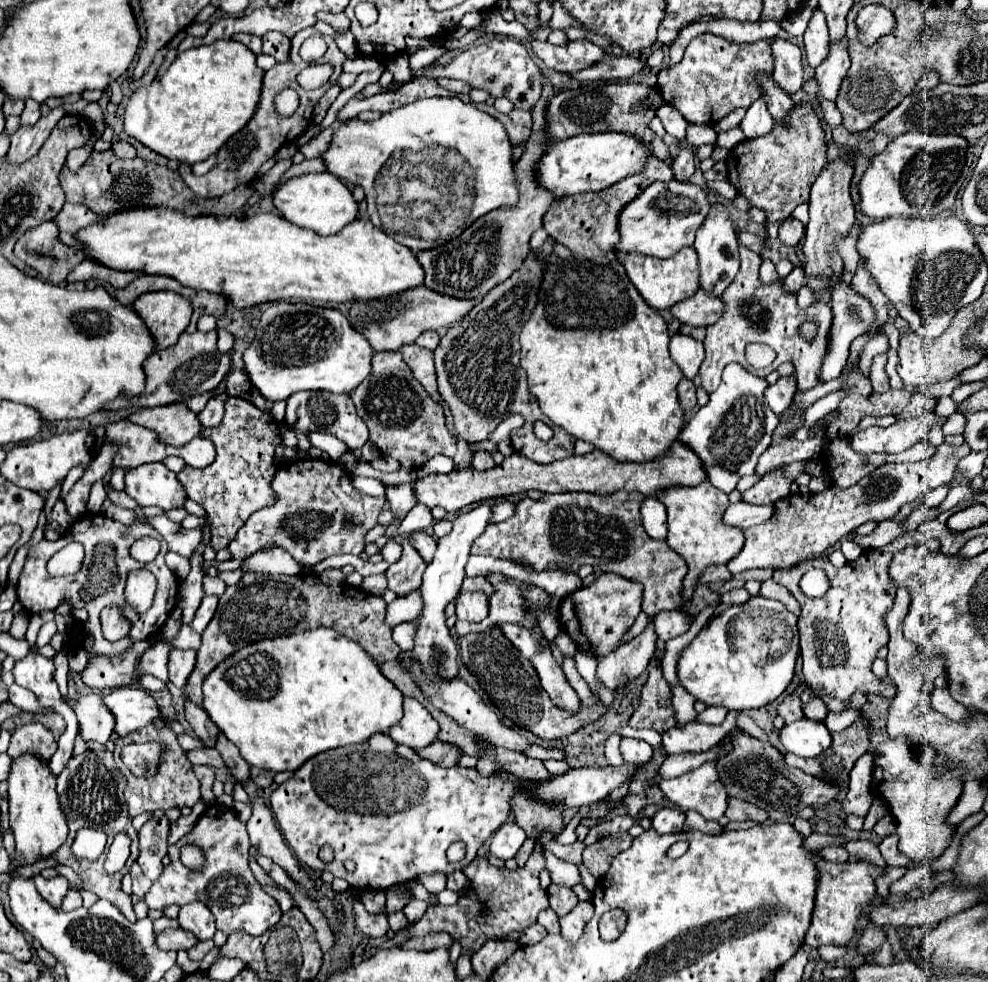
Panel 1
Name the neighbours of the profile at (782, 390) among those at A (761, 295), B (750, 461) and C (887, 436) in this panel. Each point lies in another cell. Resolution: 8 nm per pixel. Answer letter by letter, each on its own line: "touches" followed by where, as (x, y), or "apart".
A: touches (796, 382)
B: touches (767, 402)
C: apart

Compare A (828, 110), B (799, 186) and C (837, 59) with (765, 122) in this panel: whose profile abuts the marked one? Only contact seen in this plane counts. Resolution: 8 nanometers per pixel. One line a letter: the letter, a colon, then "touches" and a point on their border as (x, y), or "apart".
A: apart
B: touches (762, 135)
C: apart

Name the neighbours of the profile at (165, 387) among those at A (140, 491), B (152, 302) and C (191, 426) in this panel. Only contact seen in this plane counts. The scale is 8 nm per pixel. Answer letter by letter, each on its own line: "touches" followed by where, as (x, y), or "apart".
A: apart
B: touches (173, 344)
C: touches (164, 404)

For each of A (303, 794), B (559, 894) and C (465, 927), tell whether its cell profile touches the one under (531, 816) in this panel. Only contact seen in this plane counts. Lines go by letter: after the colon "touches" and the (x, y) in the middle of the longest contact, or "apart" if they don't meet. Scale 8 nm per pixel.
A: touches (534, 800)
B: apart
C: touches (527, 859)

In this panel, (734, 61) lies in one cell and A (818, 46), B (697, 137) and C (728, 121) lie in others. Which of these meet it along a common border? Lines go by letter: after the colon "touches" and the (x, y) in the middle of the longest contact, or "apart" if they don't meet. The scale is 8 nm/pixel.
A: apart
B: touches (701, 123)
C: touches (729, 113)

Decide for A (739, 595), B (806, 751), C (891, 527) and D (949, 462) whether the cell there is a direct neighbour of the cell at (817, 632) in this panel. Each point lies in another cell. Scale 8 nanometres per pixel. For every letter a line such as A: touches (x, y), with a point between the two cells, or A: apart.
A: apart
B: apart
C: touches (886, 543)
D: touches (798, 563)

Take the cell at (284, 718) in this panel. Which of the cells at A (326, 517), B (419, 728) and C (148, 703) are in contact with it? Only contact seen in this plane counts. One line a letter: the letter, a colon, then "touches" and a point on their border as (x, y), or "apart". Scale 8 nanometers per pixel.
A: apart
B: touches (401, 718)
C: apart

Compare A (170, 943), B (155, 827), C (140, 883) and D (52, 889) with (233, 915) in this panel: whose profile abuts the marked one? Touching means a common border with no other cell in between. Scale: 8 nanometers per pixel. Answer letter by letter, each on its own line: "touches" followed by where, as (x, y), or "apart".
A: apart
B: touches (160, 875)
C: touches (148, 891)
D: apart

